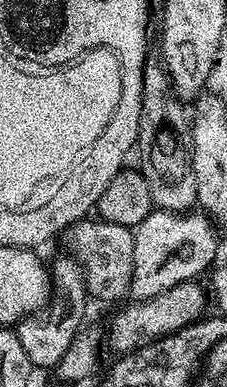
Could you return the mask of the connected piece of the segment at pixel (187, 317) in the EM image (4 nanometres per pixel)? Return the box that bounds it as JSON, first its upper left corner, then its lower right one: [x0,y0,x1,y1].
[107,280,207,354]

